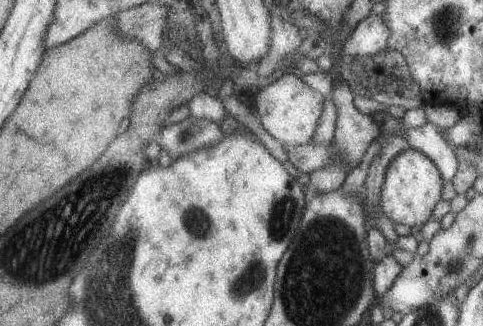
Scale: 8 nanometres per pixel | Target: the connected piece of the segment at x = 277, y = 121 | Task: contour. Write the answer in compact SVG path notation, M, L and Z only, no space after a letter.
M287 73L256 90L256 111L264 129L283 145L306 145L314 139L326 97L306 85L296 73Z

